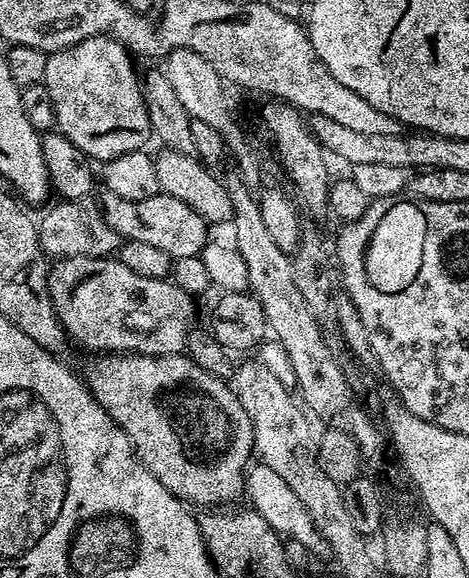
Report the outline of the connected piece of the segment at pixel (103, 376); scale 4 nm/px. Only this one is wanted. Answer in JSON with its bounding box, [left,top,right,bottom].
[83,354,255,506]

